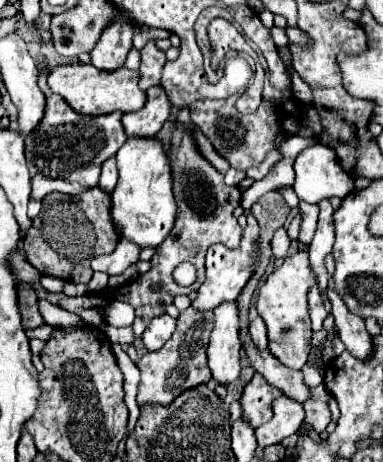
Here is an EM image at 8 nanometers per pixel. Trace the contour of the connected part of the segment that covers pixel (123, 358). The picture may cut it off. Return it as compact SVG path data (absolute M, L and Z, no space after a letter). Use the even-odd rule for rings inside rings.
M113 345L113 355L117 359L117 365L119 369L123 371L123 377L125 377L125 403L129 407L129 423L127 423L127 429L133 431L133 425L139 417L139 405L137 405L137 383L139 383L139 369L137 365L129 359L129 355L121 349L121 345Z

